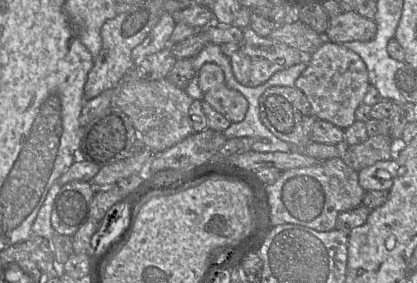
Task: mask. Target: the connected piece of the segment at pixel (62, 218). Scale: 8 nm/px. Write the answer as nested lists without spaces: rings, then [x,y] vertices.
[[[73,180],[64,184],[57,194],[51,225],[55,233],[73,236],[88,217],[96,188],[91,182]]]

